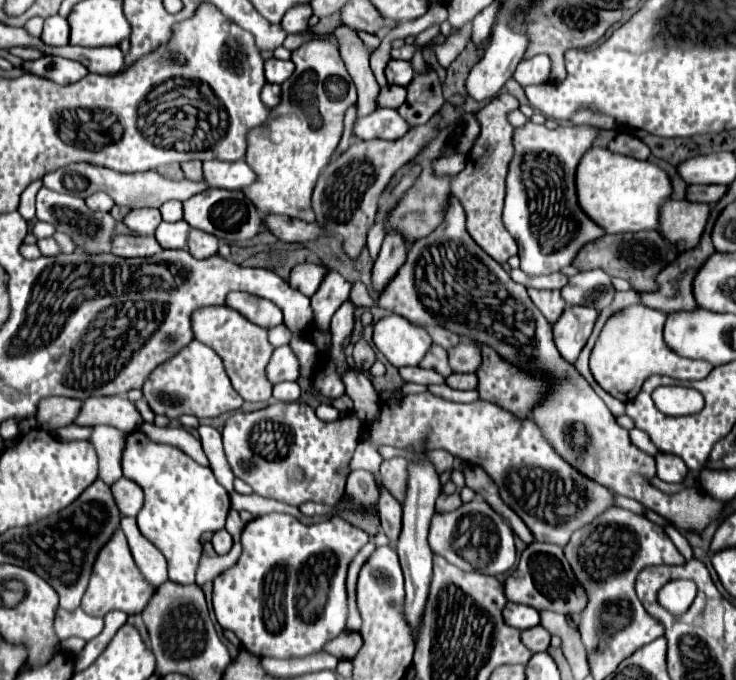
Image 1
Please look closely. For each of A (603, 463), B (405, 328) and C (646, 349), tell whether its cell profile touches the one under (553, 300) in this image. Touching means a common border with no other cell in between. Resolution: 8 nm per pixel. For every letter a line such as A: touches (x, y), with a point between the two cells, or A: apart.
A: touches (537, 307)
B: apart
C: apart

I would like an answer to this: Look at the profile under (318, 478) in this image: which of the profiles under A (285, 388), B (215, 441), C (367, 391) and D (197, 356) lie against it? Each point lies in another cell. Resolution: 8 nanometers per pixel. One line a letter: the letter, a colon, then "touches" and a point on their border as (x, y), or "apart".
A: touches (285, 402)
B: touches (225, 455)
C: touches (359, 418)
D: touches (235, 411)

